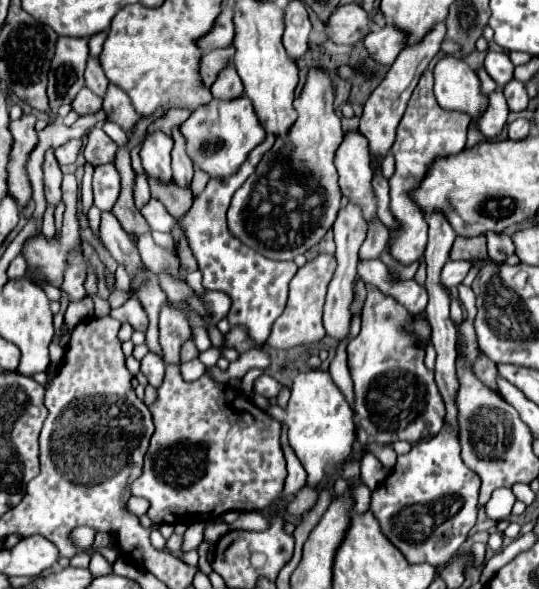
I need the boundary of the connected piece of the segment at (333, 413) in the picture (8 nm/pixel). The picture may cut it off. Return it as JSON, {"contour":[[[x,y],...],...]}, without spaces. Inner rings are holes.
{"contour":[[[304,370],[294,378],[292,384],[292,398],[288,402],[288,408],[281,409],[271,405],[268,413],[272,418],[288,426],[288,440],[294,448],[298,460],[302,462],[304,470],[308,472],[308,484],[316,486],[322,482],[328,470],[334,470],[338,464],[342,464],[350,452],[354,442],[354,424],[352,424],[352,410],[340,392],[340,388],[334,384],[332,376],[324,370]]]}

